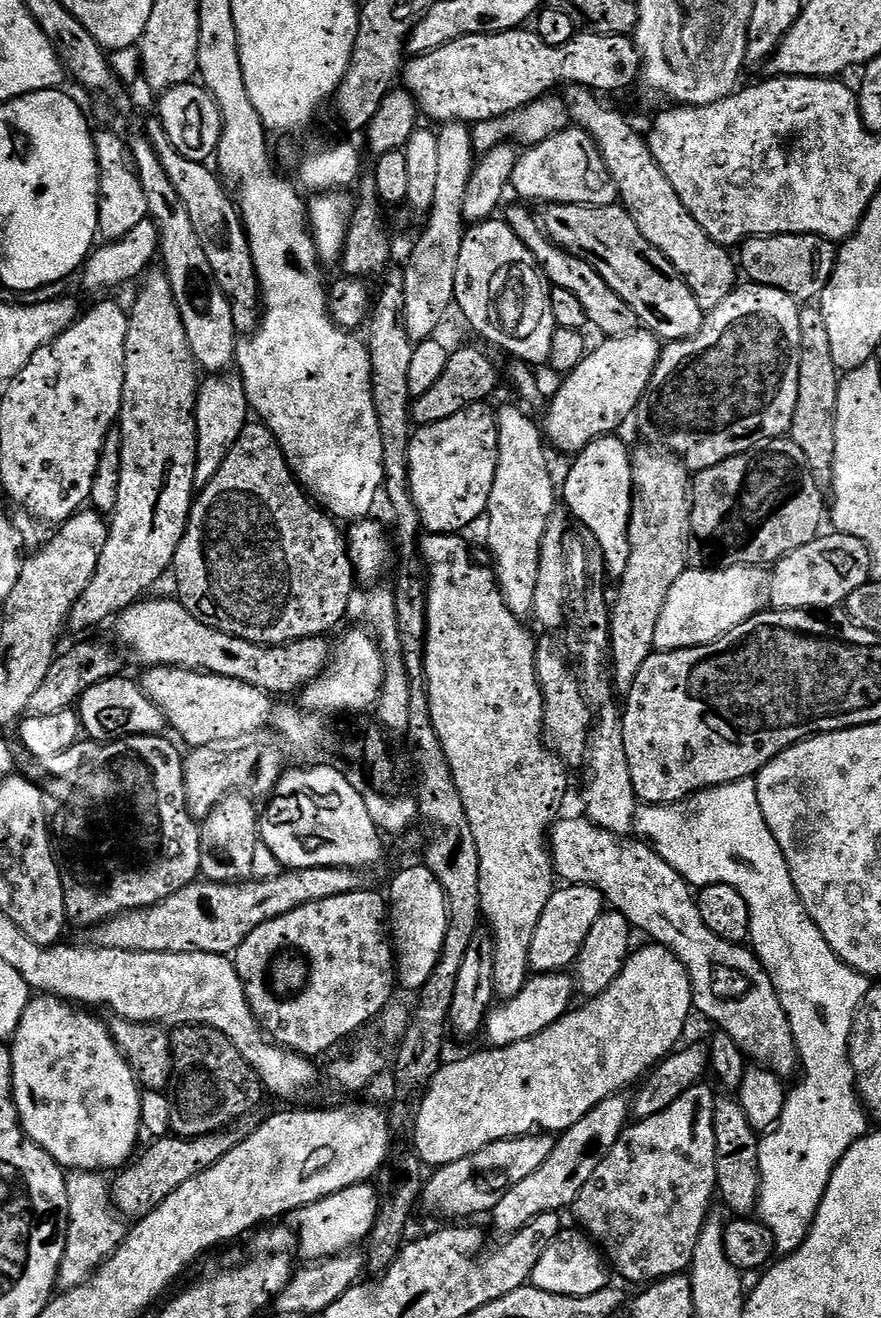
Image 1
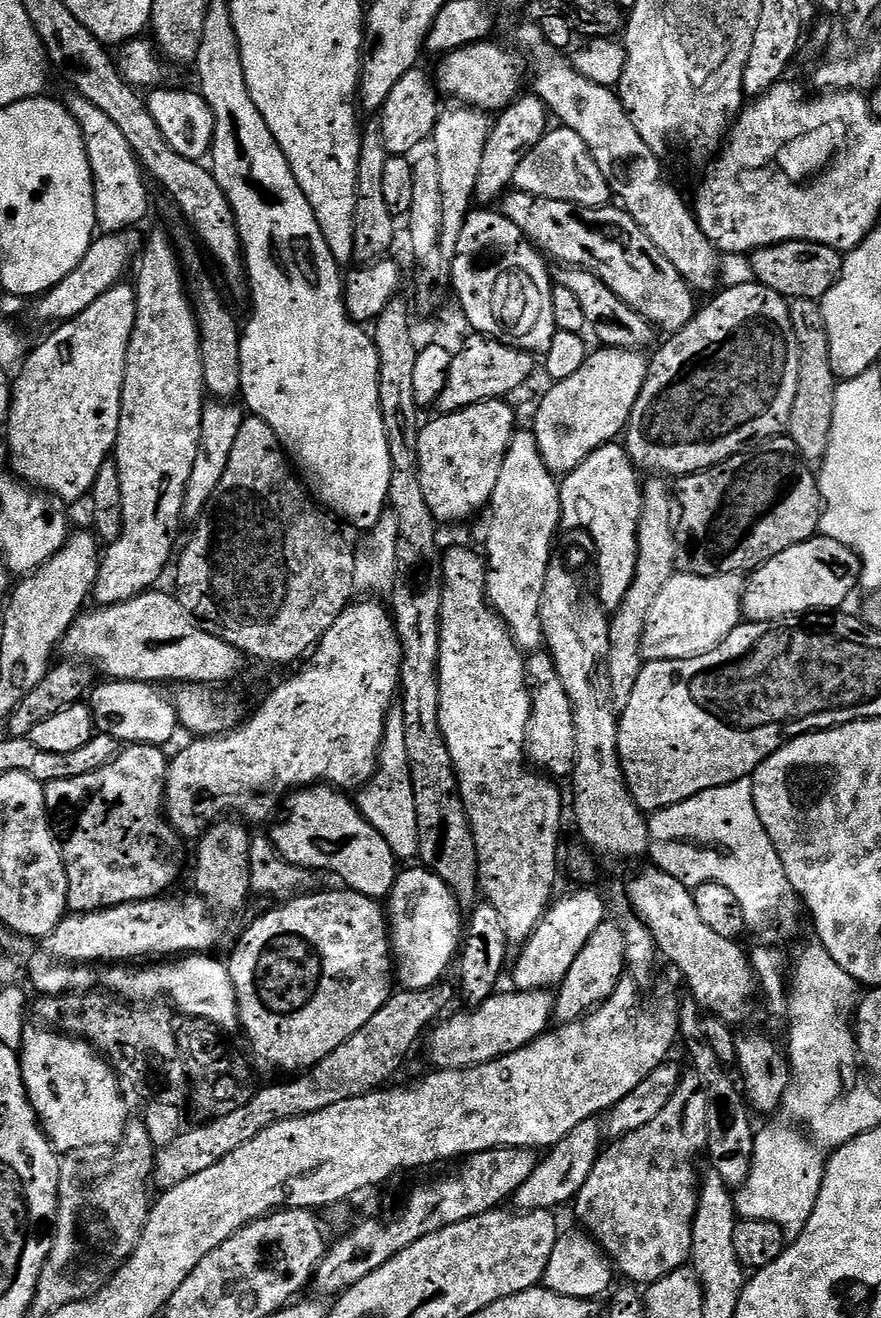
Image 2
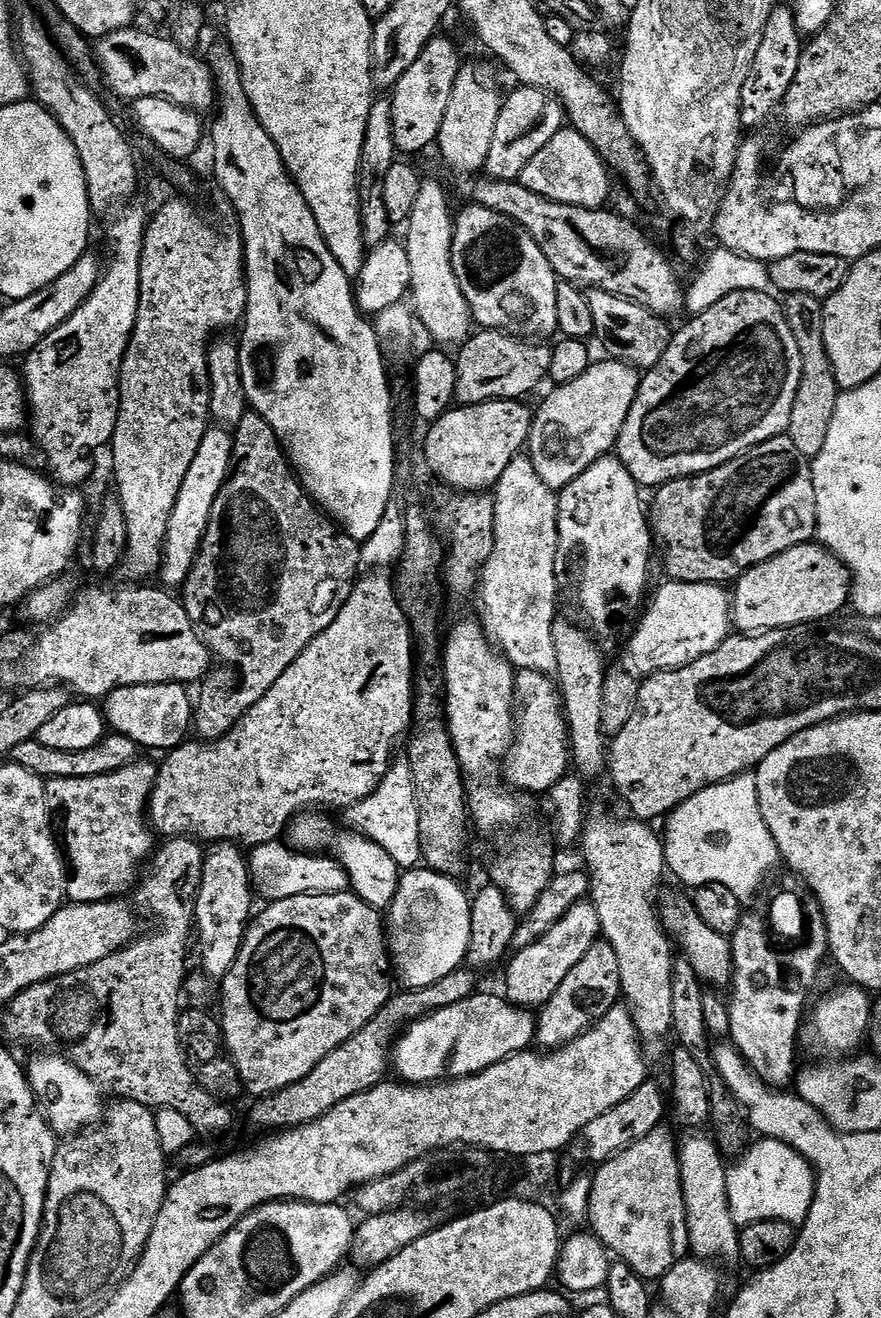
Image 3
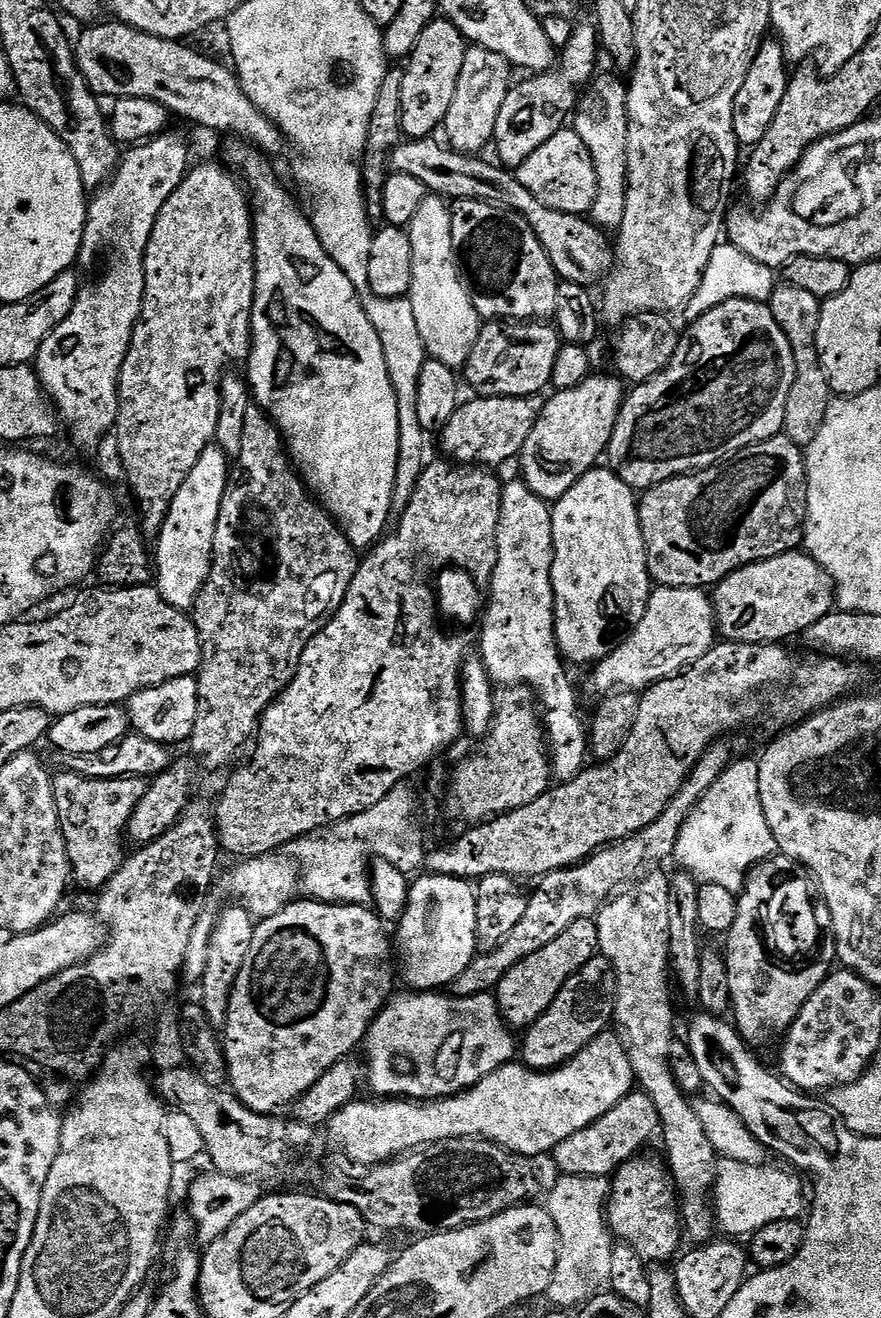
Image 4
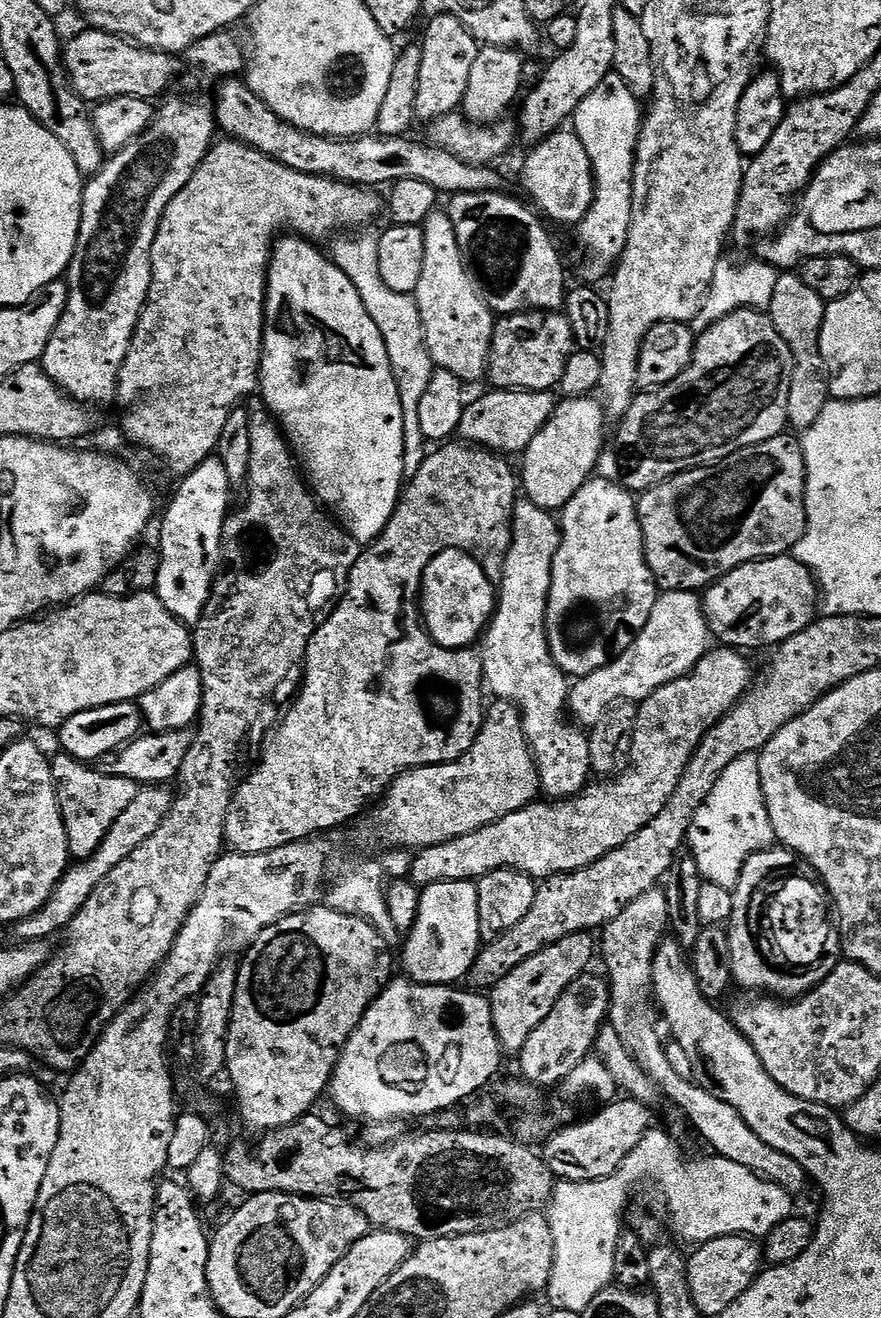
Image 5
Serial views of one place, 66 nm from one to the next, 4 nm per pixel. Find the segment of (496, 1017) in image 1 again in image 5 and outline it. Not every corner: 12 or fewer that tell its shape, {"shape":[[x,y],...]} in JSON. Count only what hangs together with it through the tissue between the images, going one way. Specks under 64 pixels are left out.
{"shape":[[393,979],[340,1051],[330,1097],[363,1122],[477,1095],[492,1002]]}

